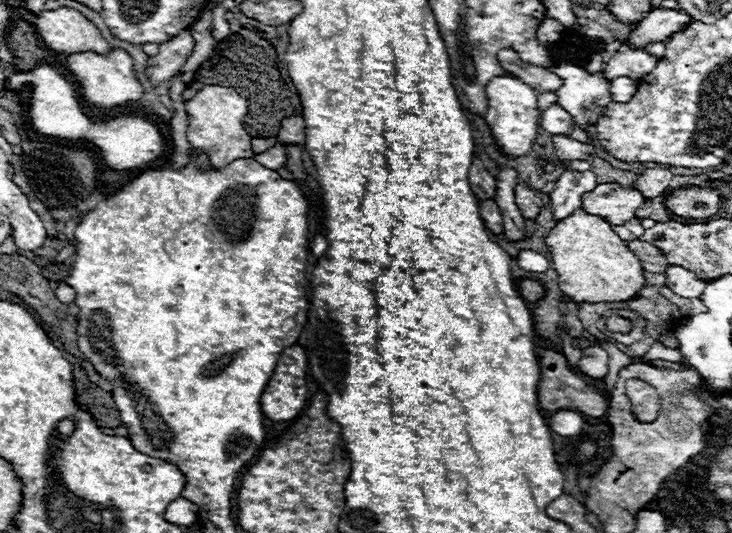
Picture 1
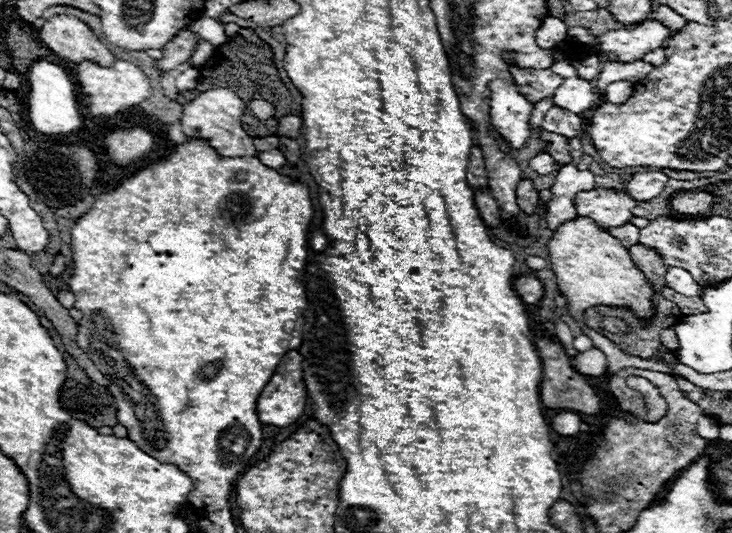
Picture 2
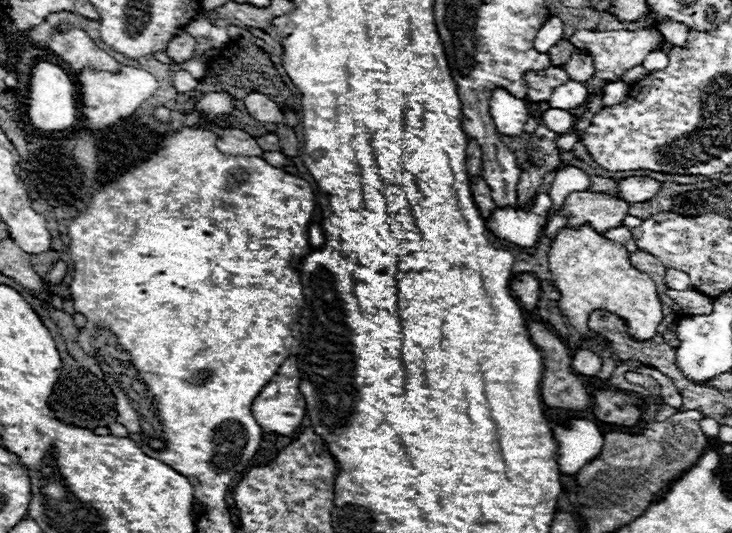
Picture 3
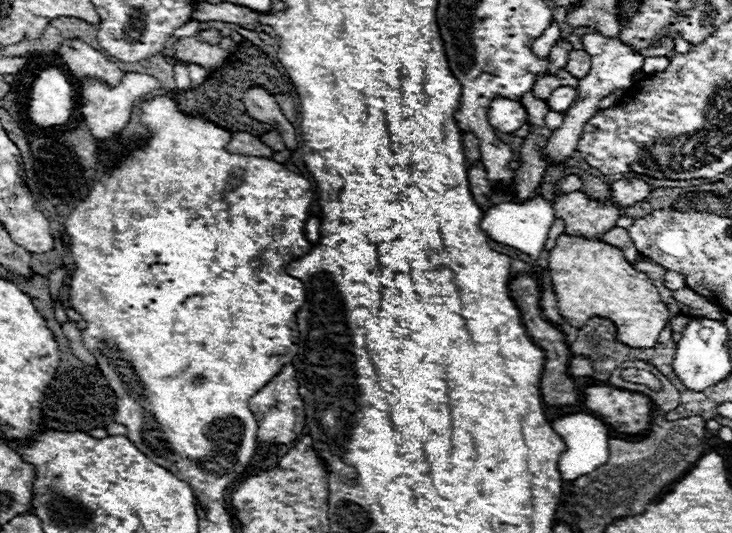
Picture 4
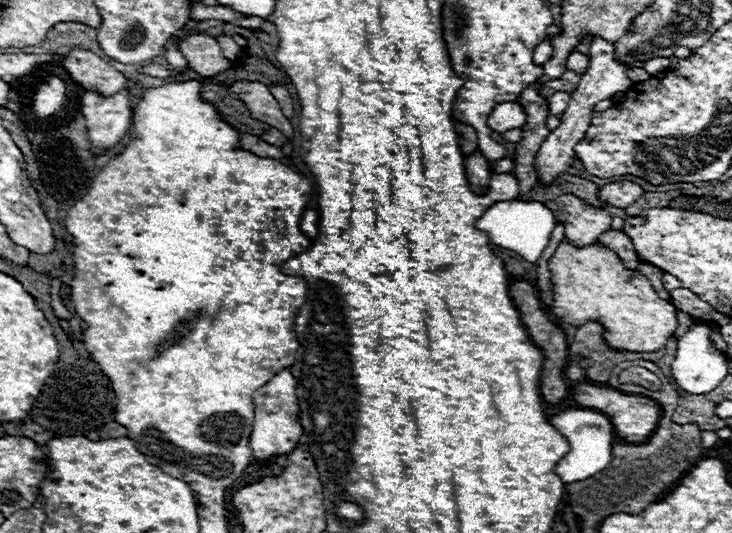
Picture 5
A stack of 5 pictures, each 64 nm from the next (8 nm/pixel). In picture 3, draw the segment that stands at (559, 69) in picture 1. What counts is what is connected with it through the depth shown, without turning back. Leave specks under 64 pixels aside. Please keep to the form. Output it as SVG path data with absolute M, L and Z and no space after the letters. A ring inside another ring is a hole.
M568 80L566 84L558 86L548 100L554 108L580 108L588 100L588 88L582 82Z

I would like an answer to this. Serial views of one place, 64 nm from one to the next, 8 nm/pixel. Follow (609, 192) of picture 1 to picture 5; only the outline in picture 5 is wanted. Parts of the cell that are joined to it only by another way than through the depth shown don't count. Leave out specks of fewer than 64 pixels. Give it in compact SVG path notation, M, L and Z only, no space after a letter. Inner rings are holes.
M574 194L558 196L556 200L546 202L546 206L554 212L556 222L564 224L566 238L576 246L594 244L612 224L612 216L604 208L594 208Z

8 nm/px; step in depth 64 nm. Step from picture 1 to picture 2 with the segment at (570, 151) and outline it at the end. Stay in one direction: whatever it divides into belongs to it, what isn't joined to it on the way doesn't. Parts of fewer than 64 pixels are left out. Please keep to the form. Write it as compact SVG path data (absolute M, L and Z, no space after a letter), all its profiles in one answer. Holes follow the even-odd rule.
M542 132L542 138L548 140L548 148L546 152L560 164L570 164L572 156L570 156L570 140L566 136L560 134L550 134L550 132Z

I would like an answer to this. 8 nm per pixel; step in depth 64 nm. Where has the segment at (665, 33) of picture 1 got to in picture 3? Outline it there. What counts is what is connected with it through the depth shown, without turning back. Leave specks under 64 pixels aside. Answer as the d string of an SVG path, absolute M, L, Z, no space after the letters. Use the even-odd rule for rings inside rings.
M638 28L638 30L606 30L606 32L590 32L590 30L576 30L570 36L570 42L576 48L584 48L592 54L594 64L596 64L596 74L586 82L588 90L600 90L604 88L604 80L616 82L620 80L622 72L628 68L634 68L642 64L644 56L650 54L652 50L658 48L662 40L660 30L656 28Z

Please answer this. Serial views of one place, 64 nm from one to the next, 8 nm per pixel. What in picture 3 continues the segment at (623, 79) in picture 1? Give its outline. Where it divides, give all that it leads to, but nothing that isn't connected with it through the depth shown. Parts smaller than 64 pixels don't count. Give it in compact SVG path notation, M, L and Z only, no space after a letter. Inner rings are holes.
M614 82L614 90L612 92L606 90L606 94L604 94L604 104L614 106L614 104L624 102L628 98L628 92L630 92L630 86L626 82Z

